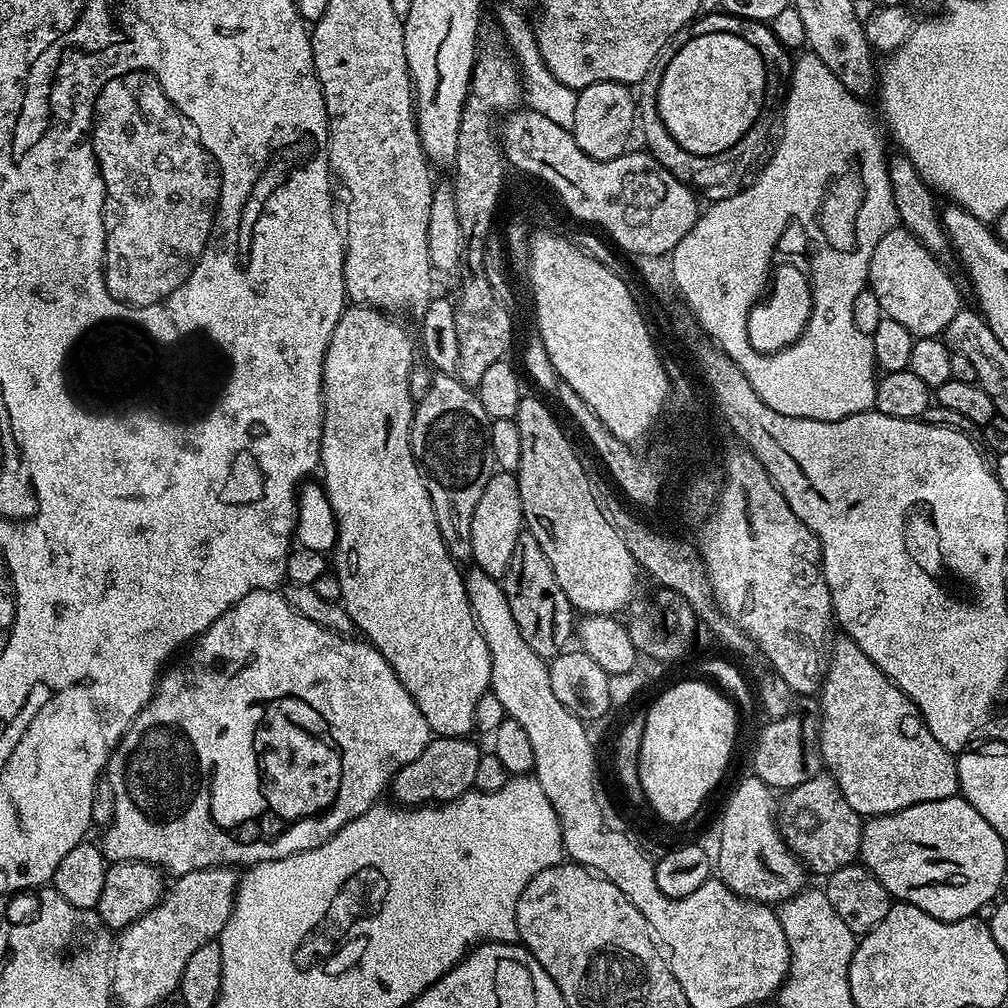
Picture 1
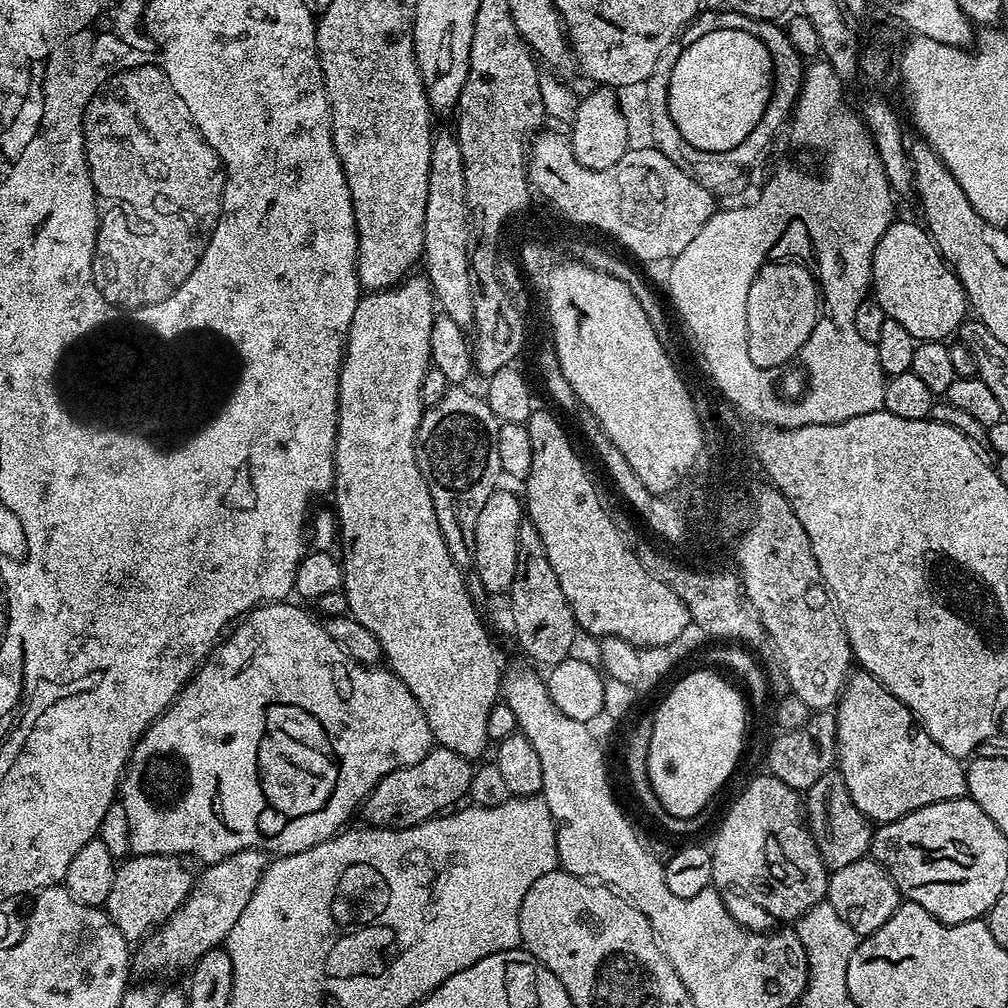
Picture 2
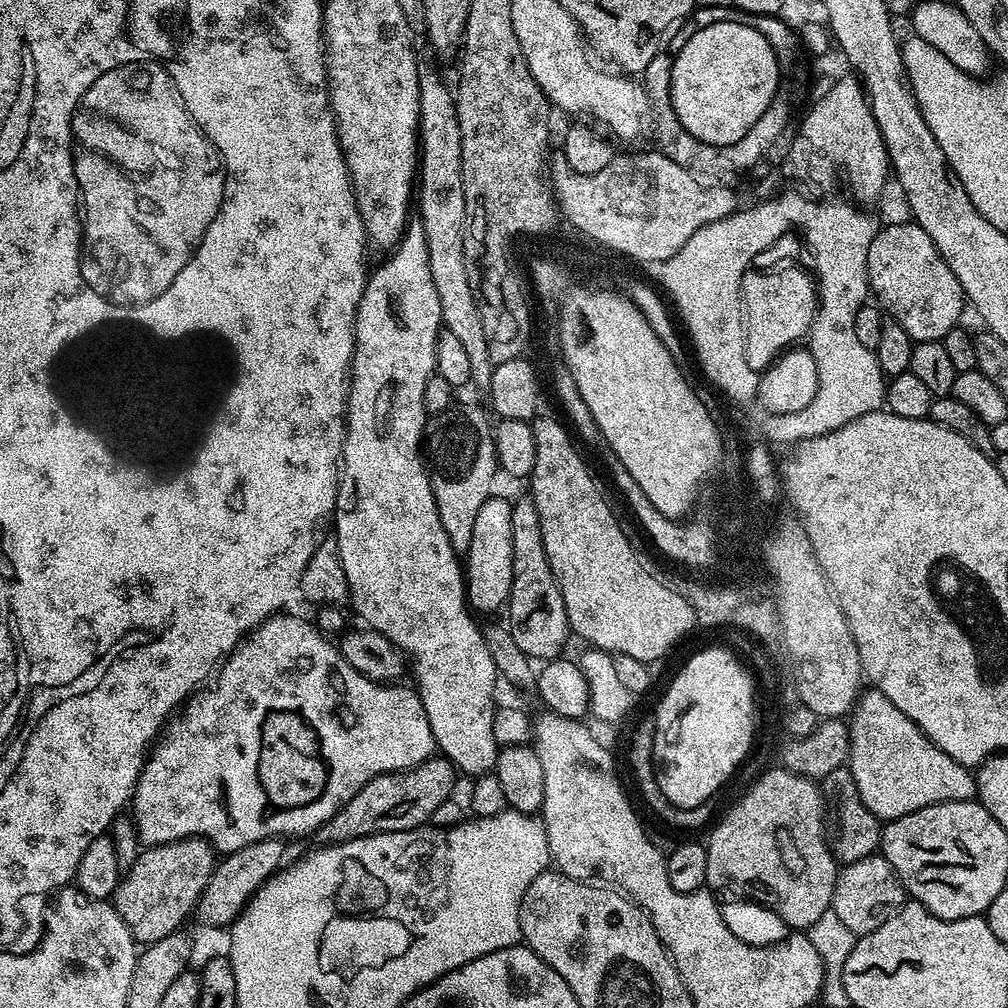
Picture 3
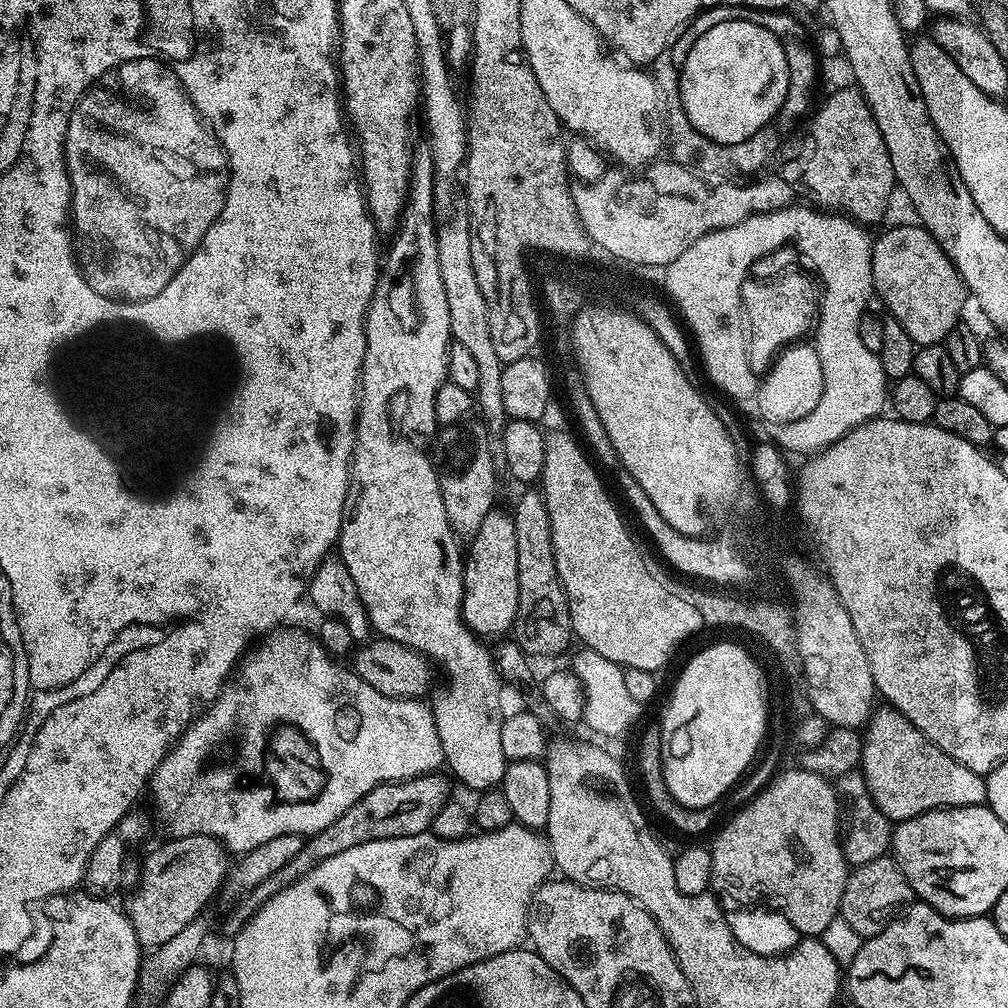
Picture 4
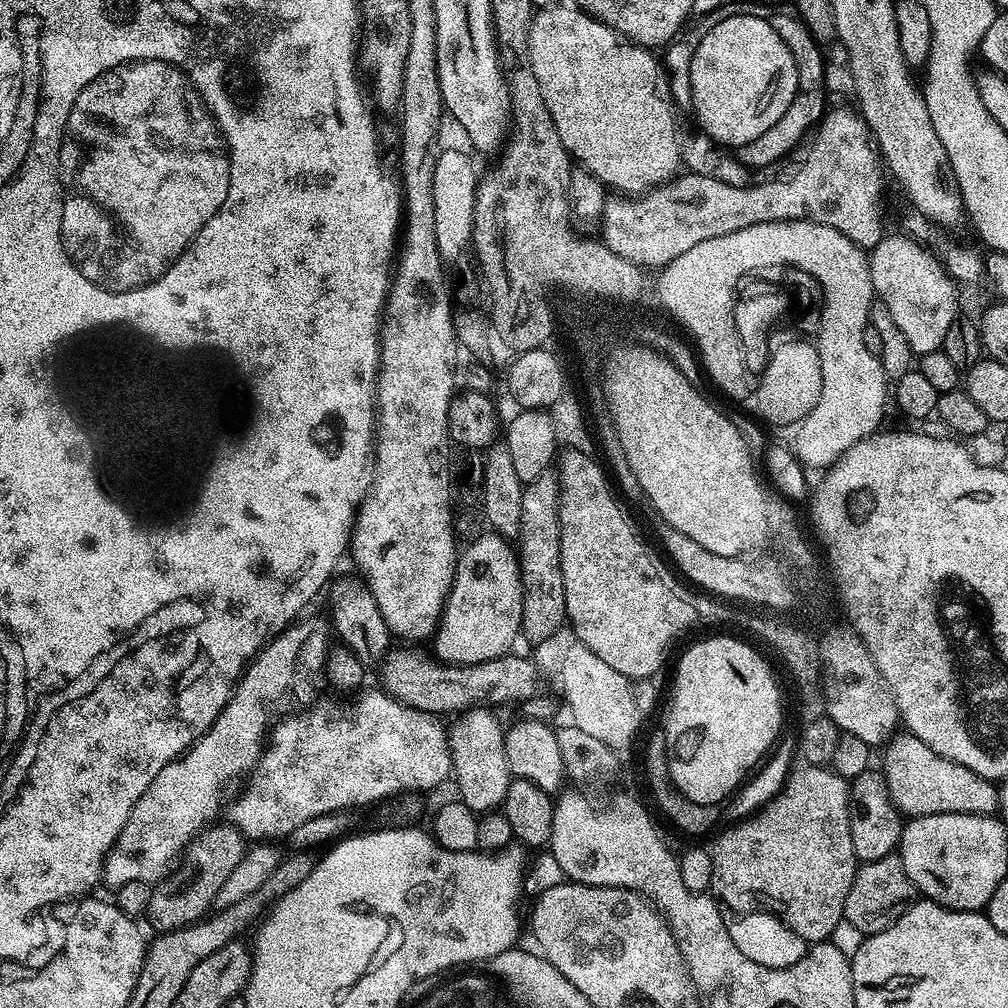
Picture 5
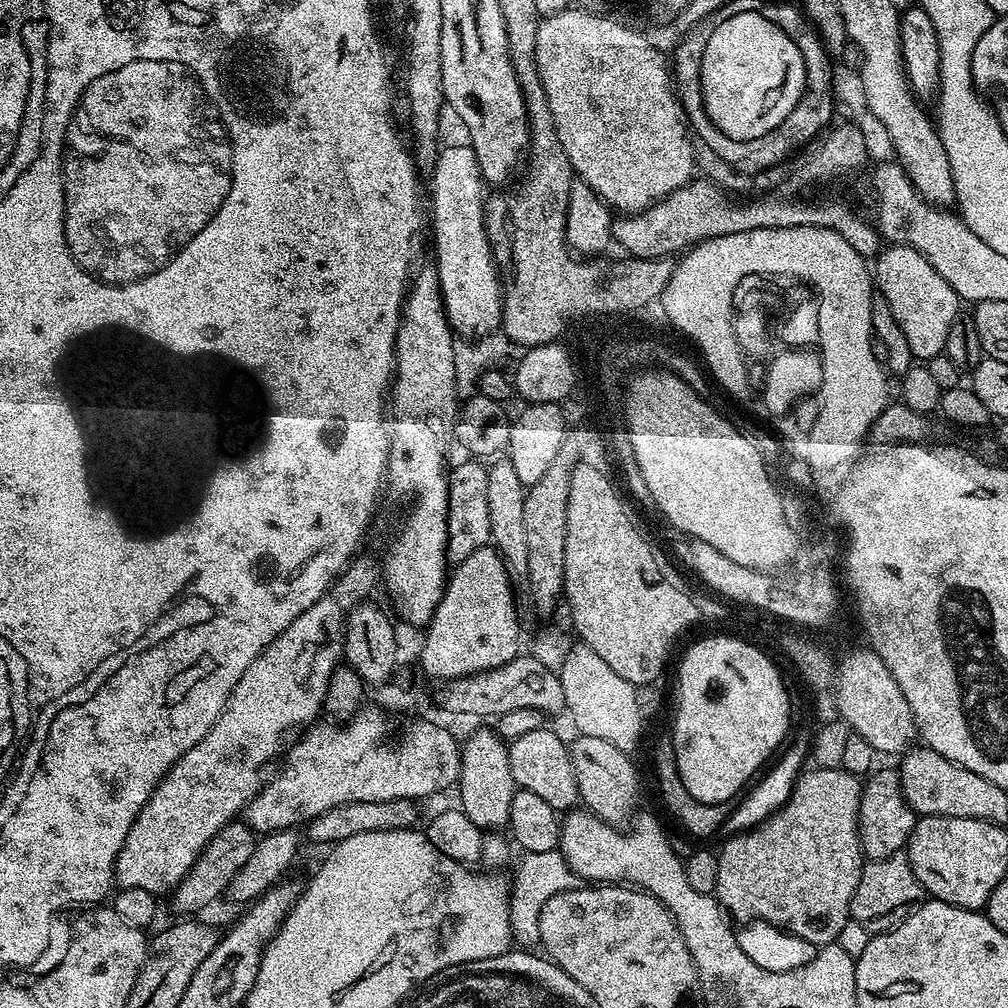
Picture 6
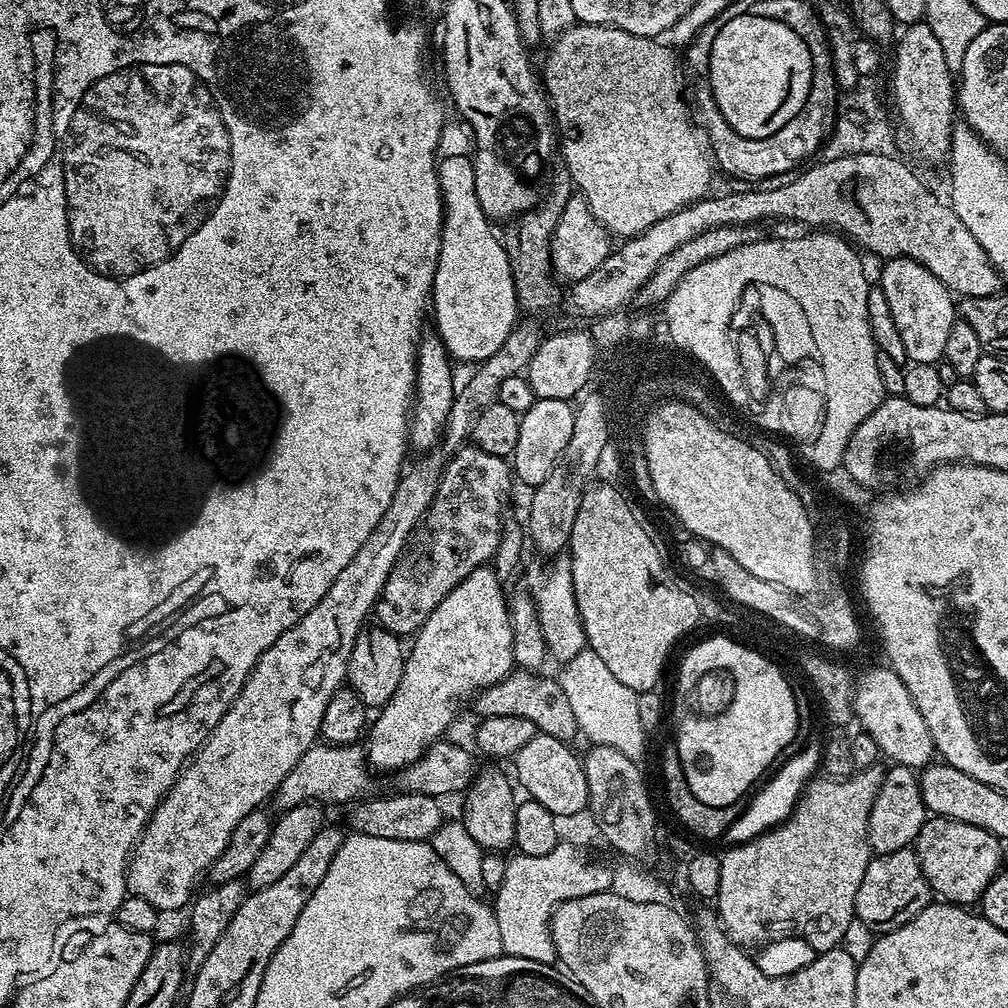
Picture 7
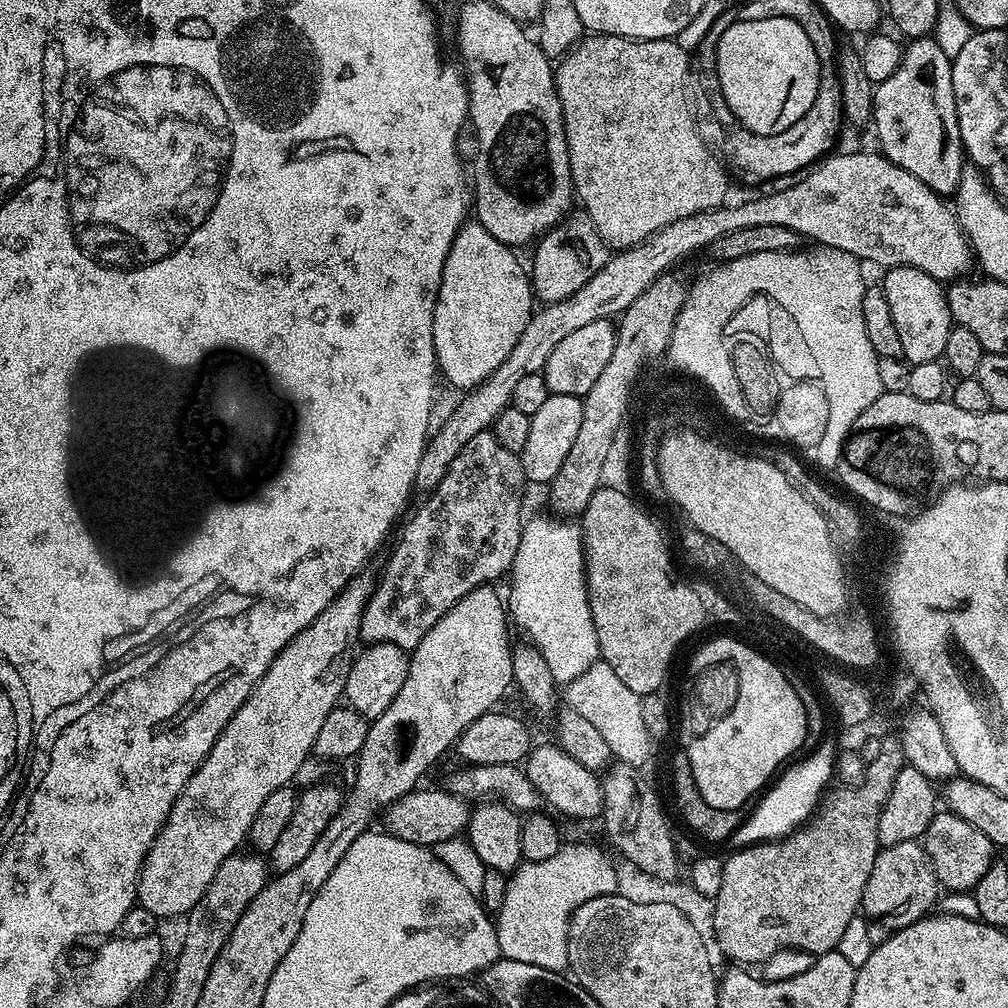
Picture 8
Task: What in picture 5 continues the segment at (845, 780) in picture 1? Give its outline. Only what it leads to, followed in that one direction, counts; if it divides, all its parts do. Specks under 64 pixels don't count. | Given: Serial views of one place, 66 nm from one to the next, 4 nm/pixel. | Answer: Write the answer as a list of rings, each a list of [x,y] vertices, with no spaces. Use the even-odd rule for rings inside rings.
[[[907,730],[895,733],[883,745],[884,765],[882,771],[894,806],[905,817],[929,816],[930,814],[978,814],[991,816],[999,809],[1000,790],[993,781],[966,770],[942,754],[934,754],[926,742]]]

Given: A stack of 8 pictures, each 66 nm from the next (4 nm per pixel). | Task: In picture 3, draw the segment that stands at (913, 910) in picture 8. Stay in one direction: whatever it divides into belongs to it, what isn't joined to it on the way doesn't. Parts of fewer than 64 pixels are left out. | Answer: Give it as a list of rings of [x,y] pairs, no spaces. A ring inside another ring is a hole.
[[[882,854],[858,858],[858,862],[843,865],[836,874],[836,886],[831,911],[857,938],[870,934],[882,926],[906,902],[906,893],[894,866]]]

